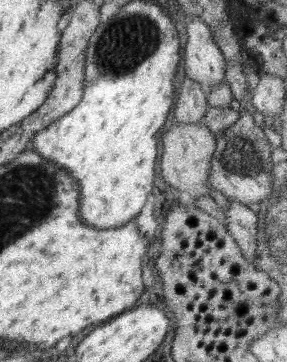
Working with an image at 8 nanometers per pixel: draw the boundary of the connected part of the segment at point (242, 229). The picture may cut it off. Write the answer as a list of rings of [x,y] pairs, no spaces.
[[[229,200],[225,224],[231,237],[238,243],[241,253],[248,262],[257,265],[256,249],[258,246],[258,214],[238,201]]]

